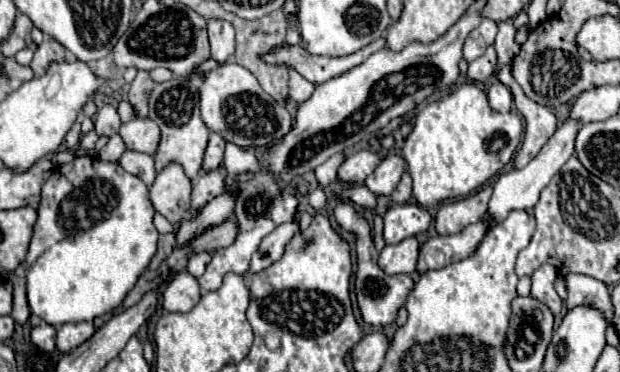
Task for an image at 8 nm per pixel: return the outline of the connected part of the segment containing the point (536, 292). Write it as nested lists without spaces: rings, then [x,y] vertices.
[[[544,264],[531,276],[530,296],[543,302],[553,314],[559,314],[563,310],[563,302],[554,288],[556,277],[557,268],[551,264]]]

